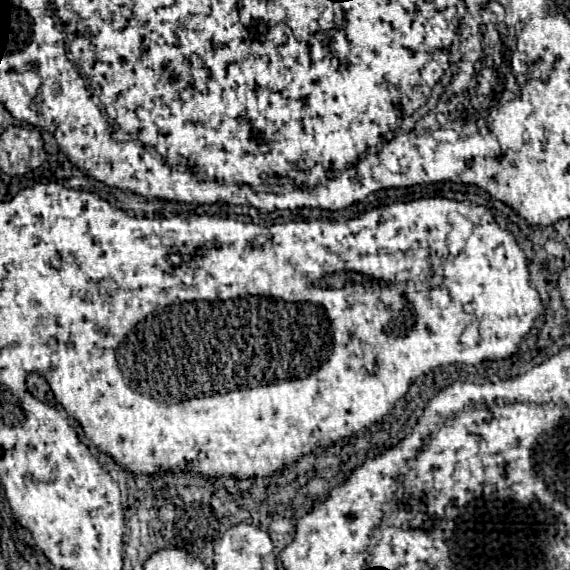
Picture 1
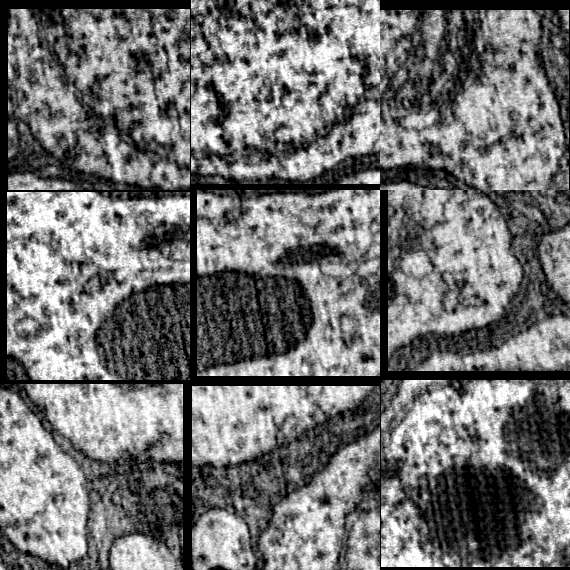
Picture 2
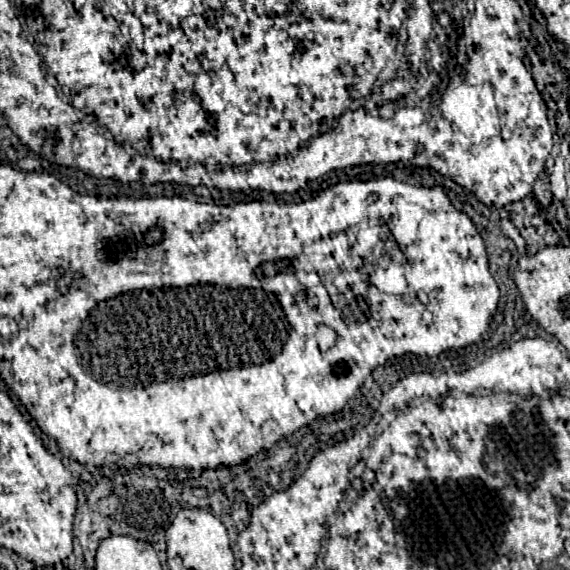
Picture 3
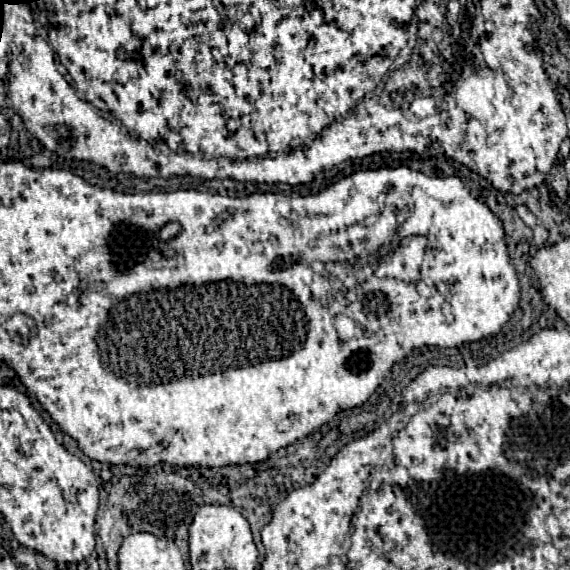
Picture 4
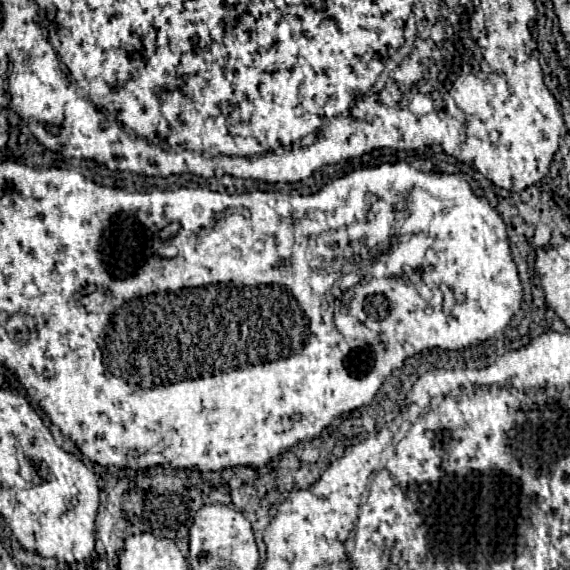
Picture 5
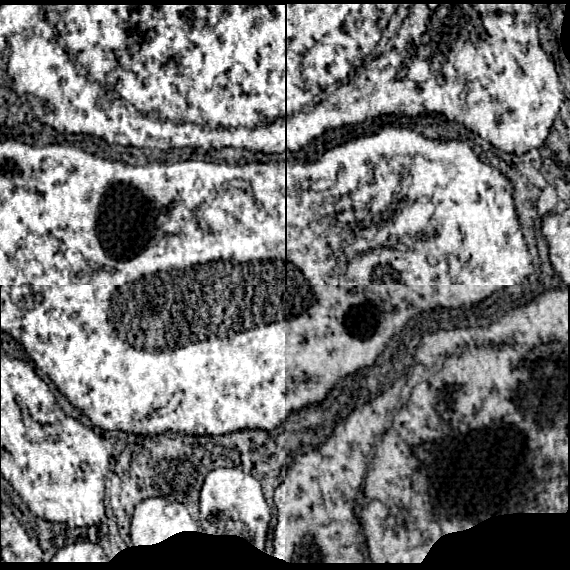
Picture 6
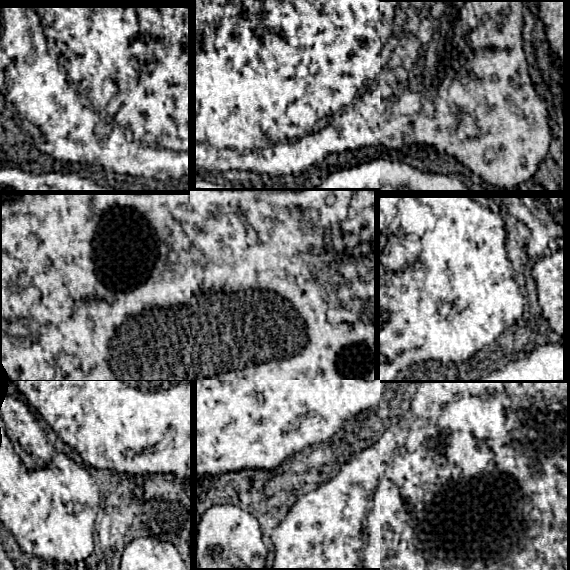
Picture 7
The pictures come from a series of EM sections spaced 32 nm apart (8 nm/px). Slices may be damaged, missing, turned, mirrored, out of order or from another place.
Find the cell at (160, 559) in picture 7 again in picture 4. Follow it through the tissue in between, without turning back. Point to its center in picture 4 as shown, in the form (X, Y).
(148, 565)

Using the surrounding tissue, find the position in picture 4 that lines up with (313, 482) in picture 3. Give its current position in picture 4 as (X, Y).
(334, 475)

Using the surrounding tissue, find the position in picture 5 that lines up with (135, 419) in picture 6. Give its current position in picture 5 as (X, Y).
(127, 456)

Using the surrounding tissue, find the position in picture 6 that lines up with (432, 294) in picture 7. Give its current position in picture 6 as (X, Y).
(445, 253)

